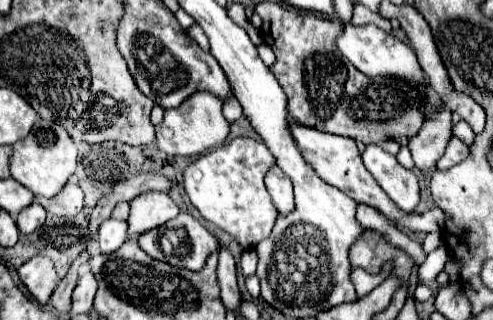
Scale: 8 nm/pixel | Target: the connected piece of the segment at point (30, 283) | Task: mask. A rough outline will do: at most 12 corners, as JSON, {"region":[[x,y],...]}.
{"region":[[33,256],[17,268],[39,304],[47,304],[57,272],[51,258]]}

